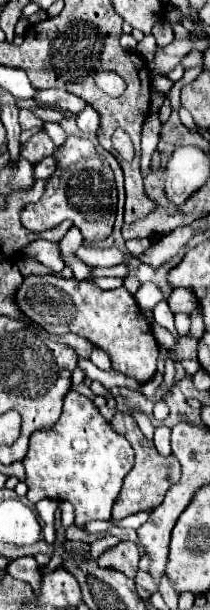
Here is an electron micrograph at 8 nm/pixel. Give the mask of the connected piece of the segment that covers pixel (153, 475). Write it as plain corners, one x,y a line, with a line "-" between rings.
116,413
116,415
112,417
112,421
110,421
110,427
112,427
116,433
120,433
122,437
126,437
128,443
130,443
130,445
134,447
134,451
136,451
134,469
124,477
120,495
118,495
116,501
114,501
112,519
124,519
124,517
134,515
134,513
138,513
138,511
152,511
152,509
156,509
156,507
162,503
166,491
168,491
168,489
178,481
178,477
180,477
180,465
178,465
176,457
172,457
172,455
168,455
168,457
160,455
160,453
156,451
154,443
148,441
148,439
142,435
142,431
138,429
136,421
134,421
130,415
126,415
126,413

